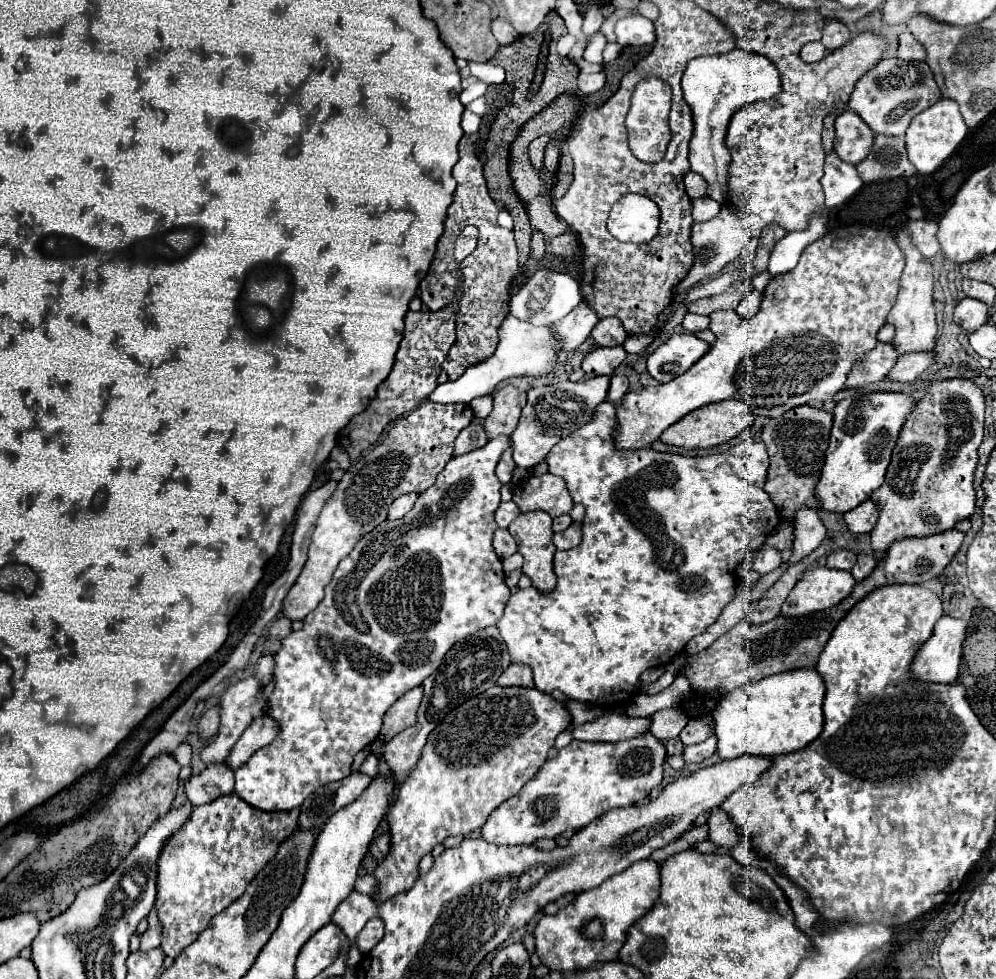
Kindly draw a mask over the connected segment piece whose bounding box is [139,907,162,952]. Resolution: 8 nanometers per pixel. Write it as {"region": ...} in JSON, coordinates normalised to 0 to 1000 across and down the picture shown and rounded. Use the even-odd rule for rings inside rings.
{"region":[[[156,926],[152,928],[148,938],[149,938],[150,947],[148,951],[141,956],[140,969],[144,972],[153,970],[161,966],[162,963],[163,947],[162,944],[160,943],[158,937],[158,931],[156,931]]]}

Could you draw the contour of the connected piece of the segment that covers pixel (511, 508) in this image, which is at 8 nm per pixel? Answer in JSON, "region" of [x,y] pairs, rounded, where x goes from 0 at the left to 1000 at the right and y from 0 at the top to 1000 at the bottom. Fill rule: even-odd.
{"region":[[[515,512],[503,514],[501,520],[499,520],[499,524],[497,524],[497,532],[499,532],[501,538],[511,538],[513,532],[515,532],[521,524],[523,524],[523,522],[521,522],[521,518],[519,518]]]}

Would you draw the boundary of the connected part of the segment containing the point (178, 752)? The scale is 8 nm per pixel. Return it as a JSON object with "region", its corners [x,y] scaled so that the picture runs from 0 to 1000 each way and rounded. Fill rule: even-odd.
{"region":[[[188,757],[183,759],[174,769],[176,776],[183,782],[190,782],[193,774],[193,764]]]}

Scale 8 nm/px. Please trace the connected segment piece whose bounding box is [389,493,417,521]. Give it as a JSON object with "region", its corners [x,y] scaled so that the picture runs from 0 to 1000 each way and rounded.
{"region":[[[409,504],[409,506],[403,506],[393,518],[391,518],[391,530],[395,532],[395,530],[403,530],[413,518],[415,518],[415,514],[417,514],[417,510],[419,510],[419,504]]]}

